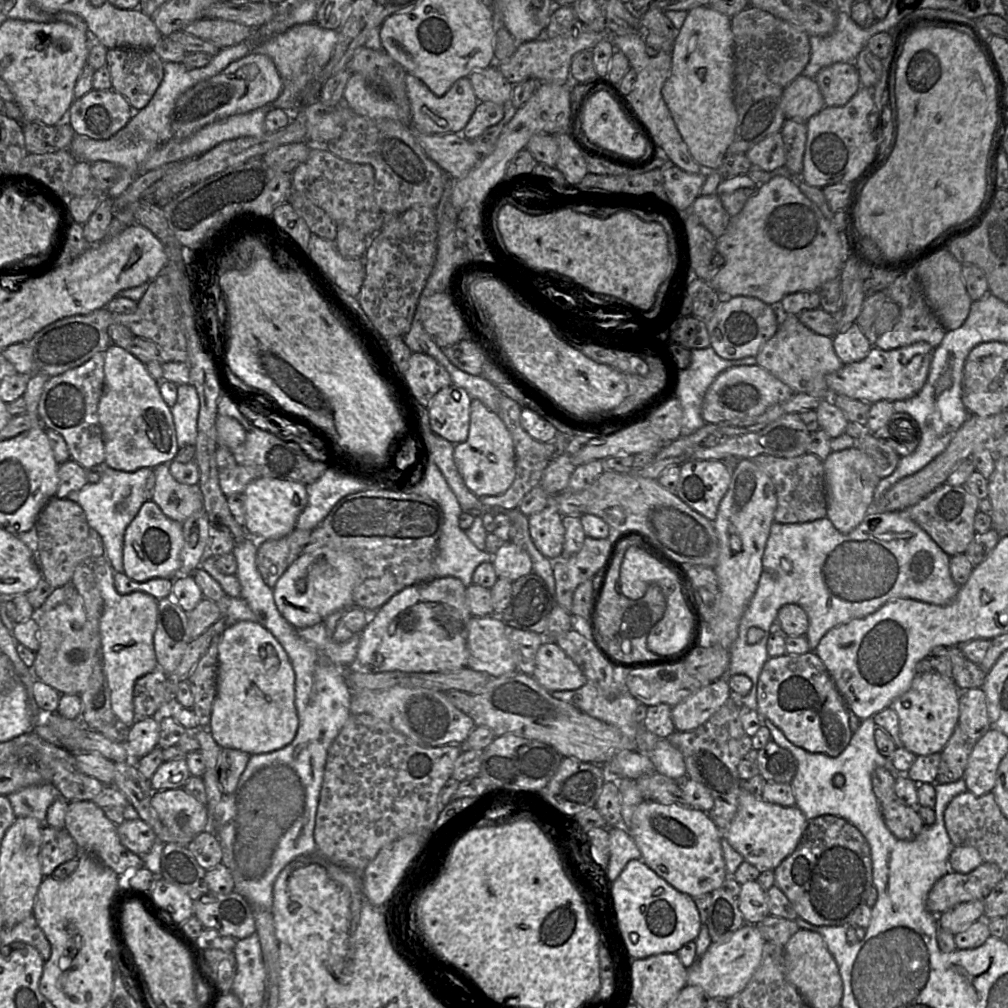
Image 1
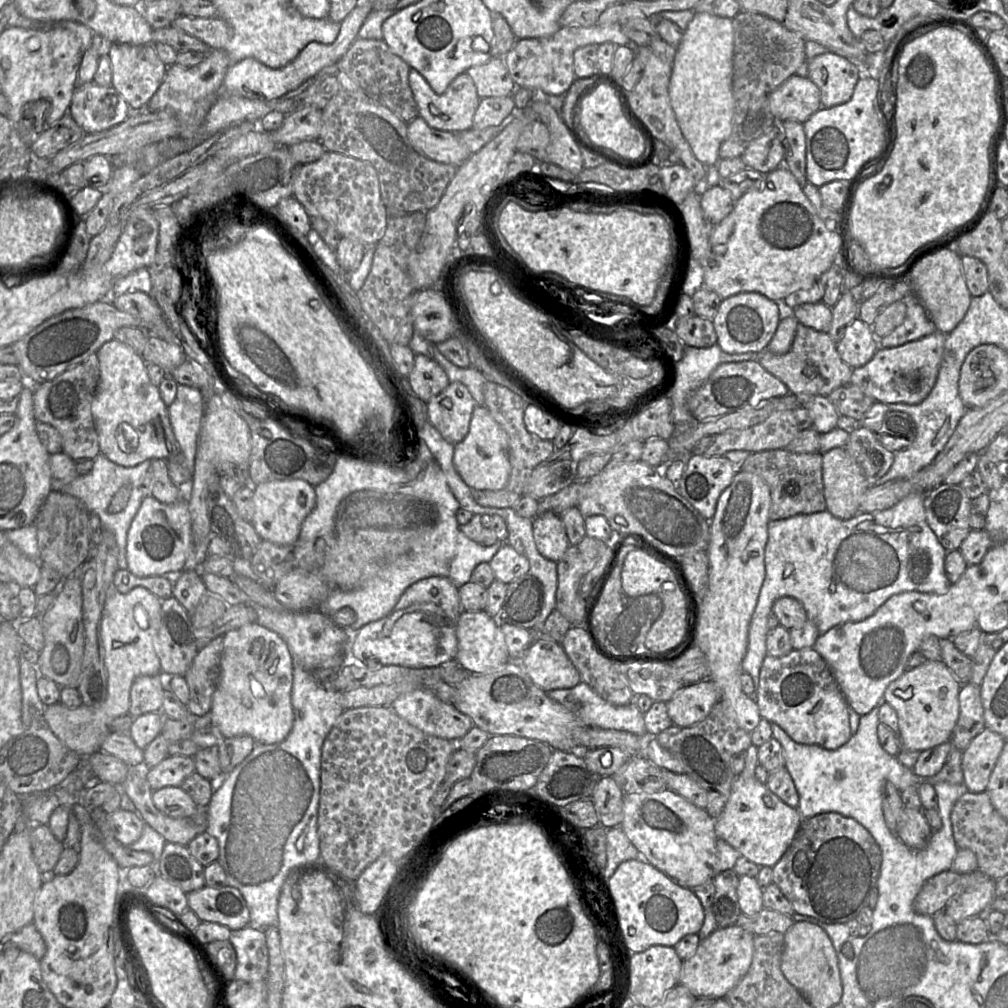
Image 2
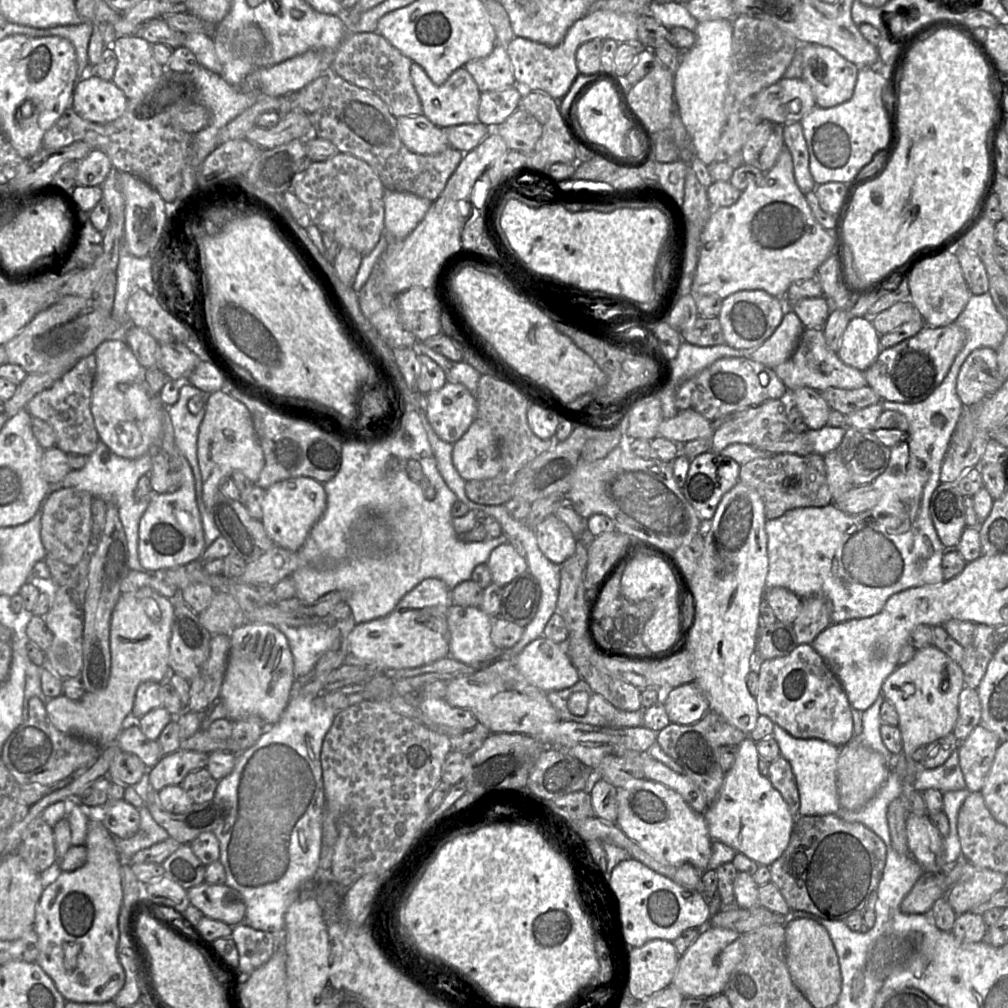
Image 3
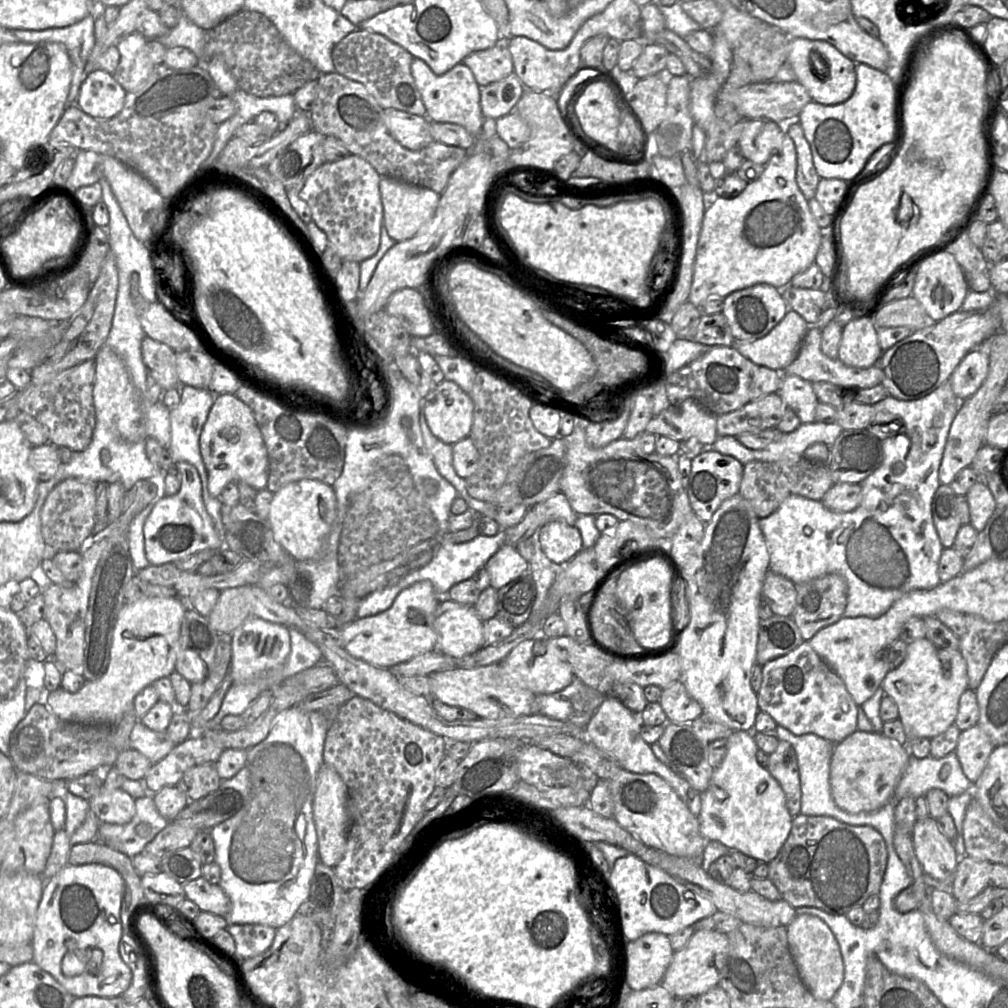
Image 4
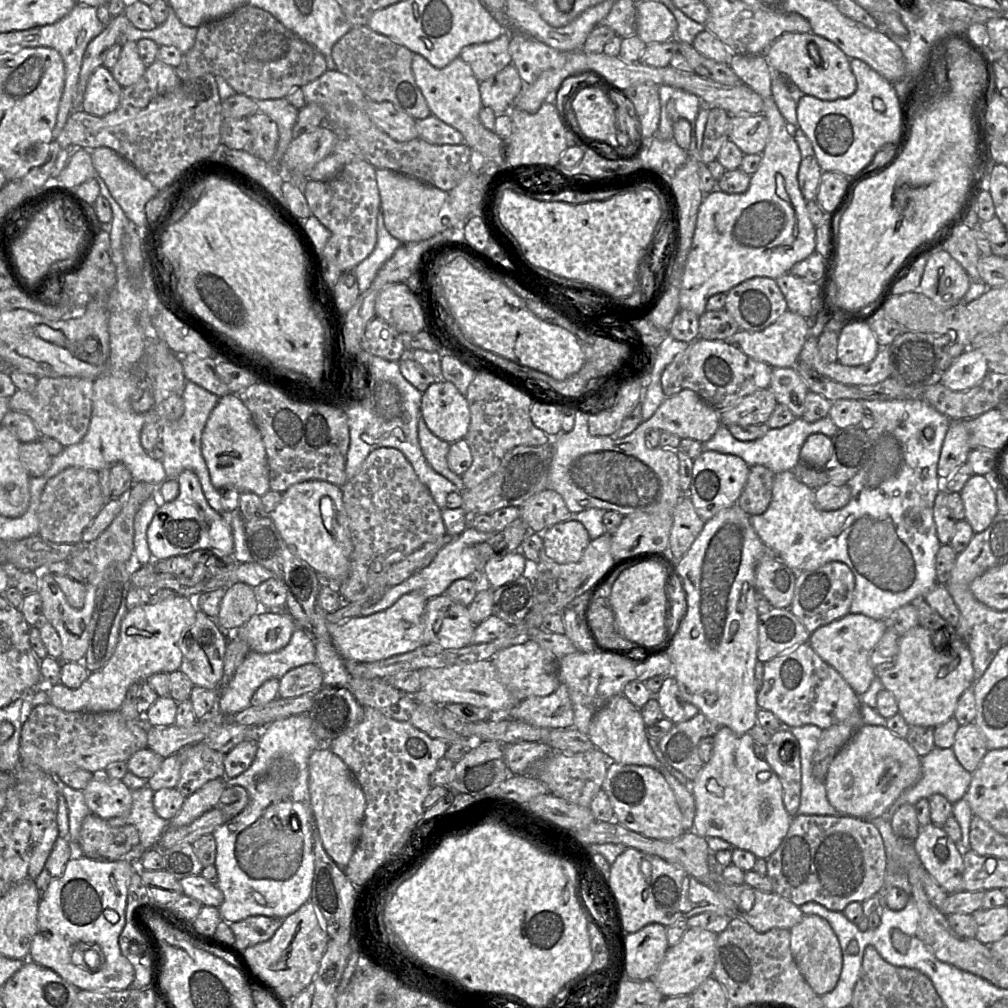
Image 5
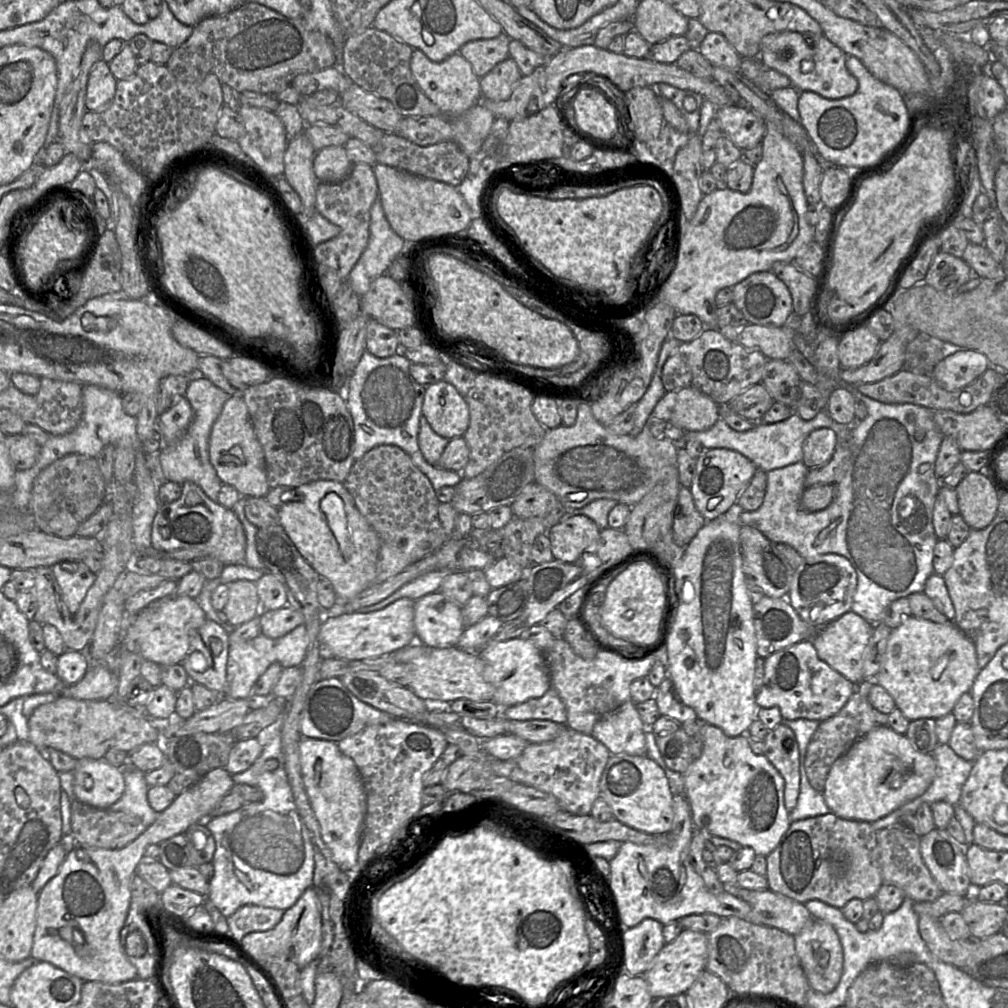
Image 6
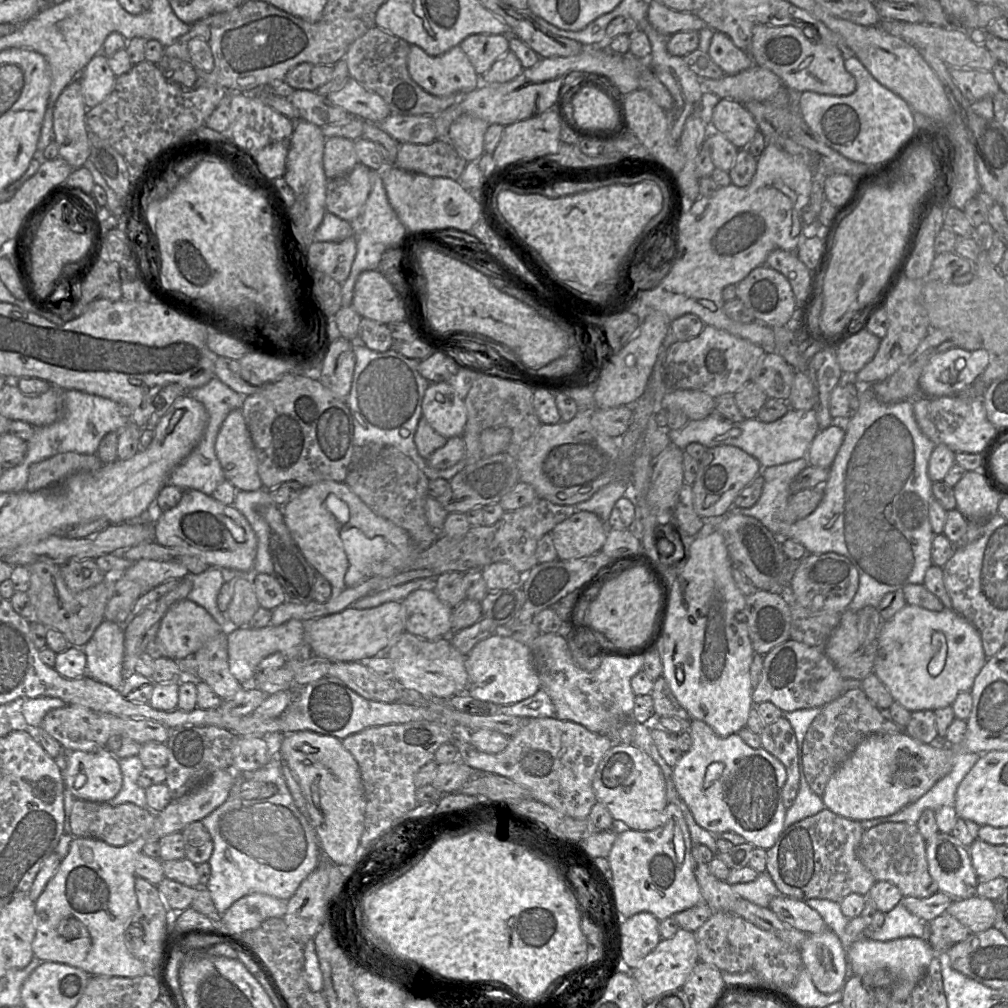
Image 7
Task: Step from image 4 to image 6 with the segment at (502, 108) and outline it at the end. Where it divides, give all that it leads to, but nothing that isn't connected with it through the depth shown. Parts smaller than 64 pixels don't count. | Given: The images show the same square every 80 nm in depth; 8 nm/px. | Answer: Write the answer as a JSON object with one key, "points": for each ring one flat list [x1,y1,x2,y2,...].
{"points":[[507,57,480,78,482,97,492,101,508,100,521,77,516,62]]}

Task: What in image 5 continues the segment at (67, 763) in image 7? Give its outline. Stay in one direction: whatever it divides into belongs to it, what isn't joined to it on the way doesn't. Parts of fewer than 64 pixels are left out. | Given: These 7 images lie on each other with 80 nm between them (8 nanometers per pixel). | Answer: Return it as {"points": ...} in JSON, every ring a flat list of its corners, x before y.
{"points":[[94,772,83,795,91,813,103,819,128,815,132,807,131,790,122,779,107,777,106,772]]}

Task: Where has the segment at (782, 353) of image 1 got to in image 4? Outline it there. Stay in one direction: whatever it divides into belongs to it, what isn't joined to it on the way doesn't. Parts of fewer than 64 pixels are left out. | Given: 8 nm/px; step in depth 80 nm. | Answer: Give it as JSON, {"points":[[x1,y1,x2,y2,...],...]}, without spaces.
{"points":[[810,327,802,341,796,359,787,366,784,371,777,371,783,375,795,375,808,382,829,382,842,387,870,388,881,384,883,371,879,362,868,368,856,368,847,366,838,358,831,359,821,351,822,331,815,327]]}

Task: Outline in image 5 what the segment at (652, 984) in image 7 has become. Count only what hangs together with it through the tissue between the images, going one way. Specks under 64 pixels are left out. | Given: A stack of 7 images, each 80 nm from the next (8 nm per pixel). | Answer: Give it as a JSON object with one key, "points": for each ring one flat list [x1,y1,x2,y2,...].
{"points":[[689,928,676,945,668,948,657,972,650,978,664,998,691,995,707,978,712,976,717,936,718,934,702,928]]}

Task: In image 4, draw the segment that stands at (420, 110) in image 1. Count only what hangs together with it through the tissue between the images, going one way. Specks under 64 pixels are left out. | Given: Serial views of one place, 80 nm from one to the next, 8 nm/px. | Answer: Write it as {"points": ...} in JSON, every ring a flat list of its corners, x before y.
{"points":[[414,57,411,74,421,95,429,121,457,124,463,126,472,136,479,136,484,123,480,104,480,86,472,71,463,62,438,76,423,60]]}

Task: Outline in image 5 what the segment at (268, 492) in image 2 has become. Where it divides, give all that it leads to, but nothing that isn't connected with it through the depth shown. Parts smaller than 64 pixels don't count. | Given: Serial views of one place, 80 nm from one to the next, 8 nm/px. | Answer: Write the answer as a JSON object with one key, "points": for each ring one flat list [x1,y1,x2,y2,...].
{"points":[[308,480,294,484,283,492,281,501,269,517,293,554,308,563,335,587,338,587,347,579,350,570,350,556,353,552,353,542,343,504,343,491,340,486,324,480]]}

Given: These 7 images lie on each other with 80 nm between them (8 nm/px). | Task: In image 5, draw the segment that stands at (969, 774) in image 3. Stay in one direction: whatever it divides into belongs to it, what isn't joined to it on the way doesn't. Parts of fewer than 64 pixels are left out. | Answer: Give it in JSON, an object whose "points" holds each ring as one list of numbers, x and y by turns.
{"points":[[974,722,959,726,951,748,959,763,971,774,988,751,984,736]]}

